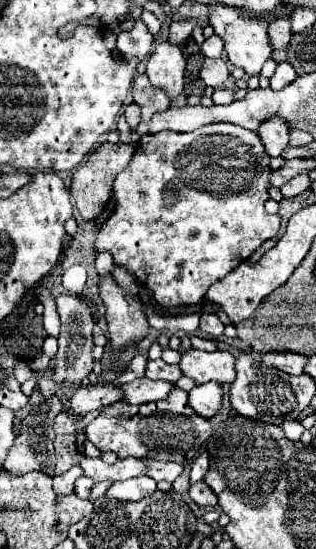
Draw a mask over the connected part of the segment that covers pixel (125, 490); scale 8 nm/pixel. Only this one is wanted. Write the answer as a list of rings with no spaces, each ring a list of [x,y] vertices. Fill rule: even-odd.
[[[148,476],[130,478],[124,482],[114,482],[112,488],[106,492],[106,500],[122,500],[122,502],[134,502],[142,500],[156,492],[156,480]]]

